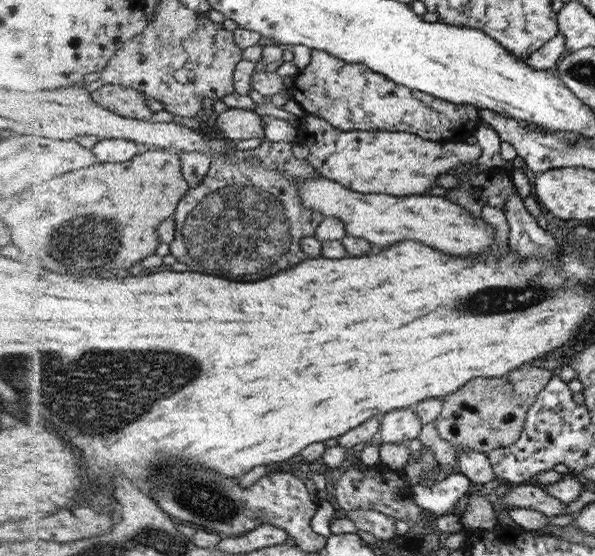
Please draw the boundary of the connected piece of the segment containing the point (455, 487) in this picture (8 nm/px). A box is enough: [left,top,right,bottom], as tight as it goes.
[412,473,471,516]

